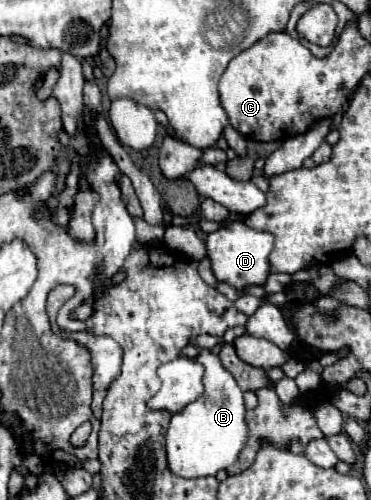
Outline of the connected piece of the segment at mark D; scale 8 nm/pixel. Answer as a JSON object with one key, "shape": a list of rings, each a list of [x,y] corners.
{"shape":[[[240,221],[228,223],[220,231],[210,233],[206,239],[206,251],[212,261],[214,275],[218,277],[218,281],[230,283],[238,291],[242,291],[248,285],[264,285],[266,277],[270,275],[268,255],[270,255],[272,247],[274,247],[274,237],[270,233],[254,231]]]}

